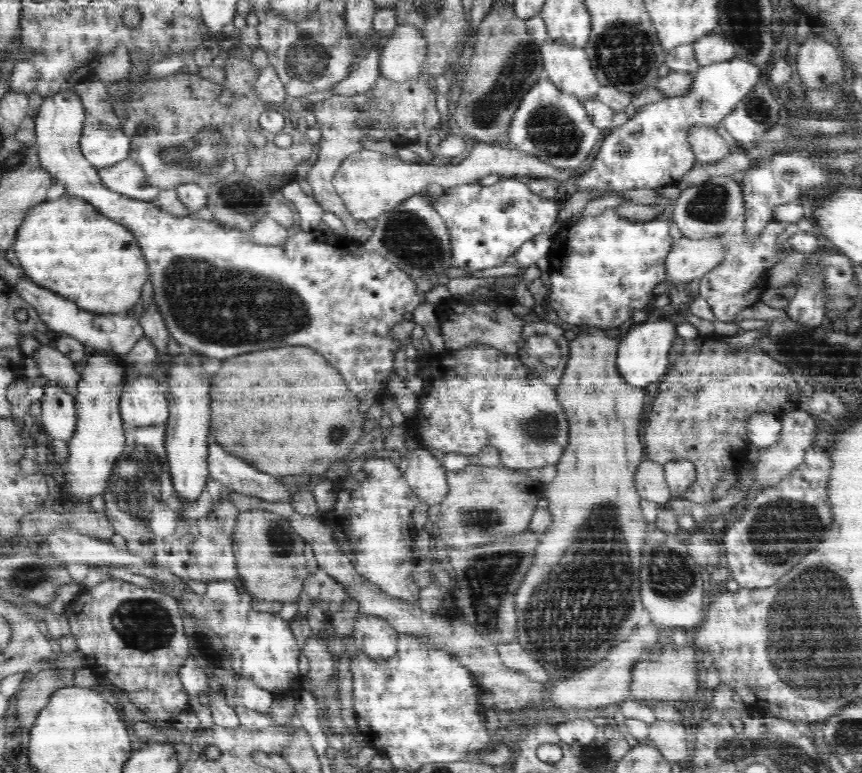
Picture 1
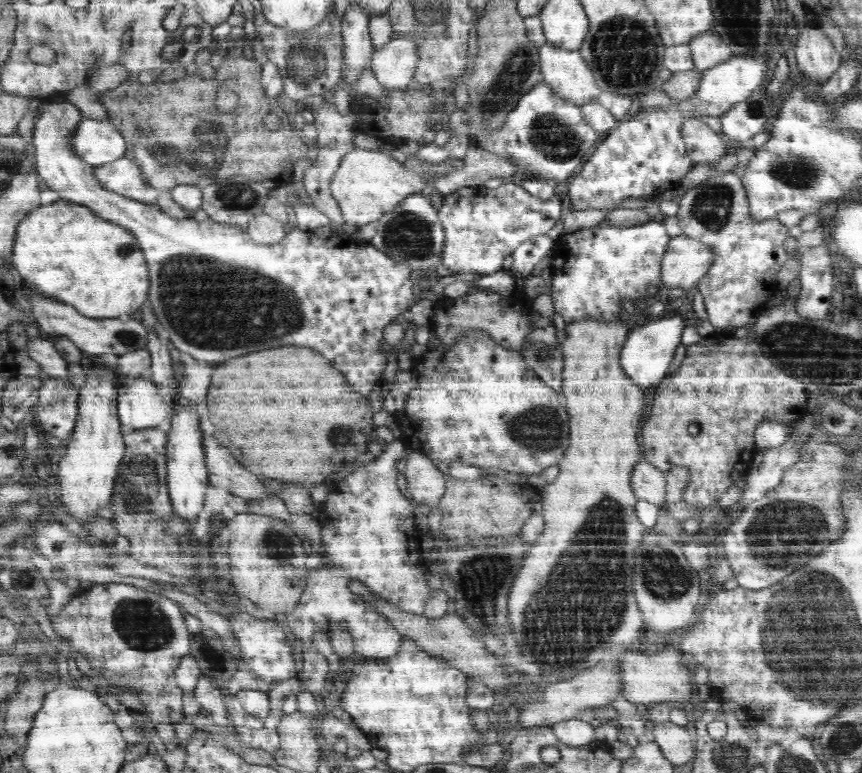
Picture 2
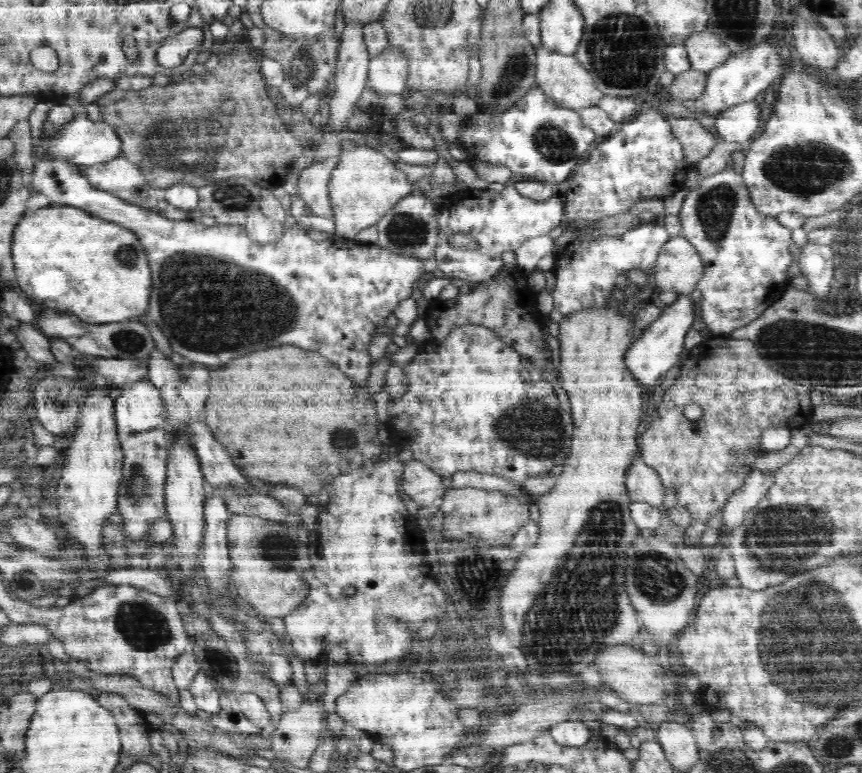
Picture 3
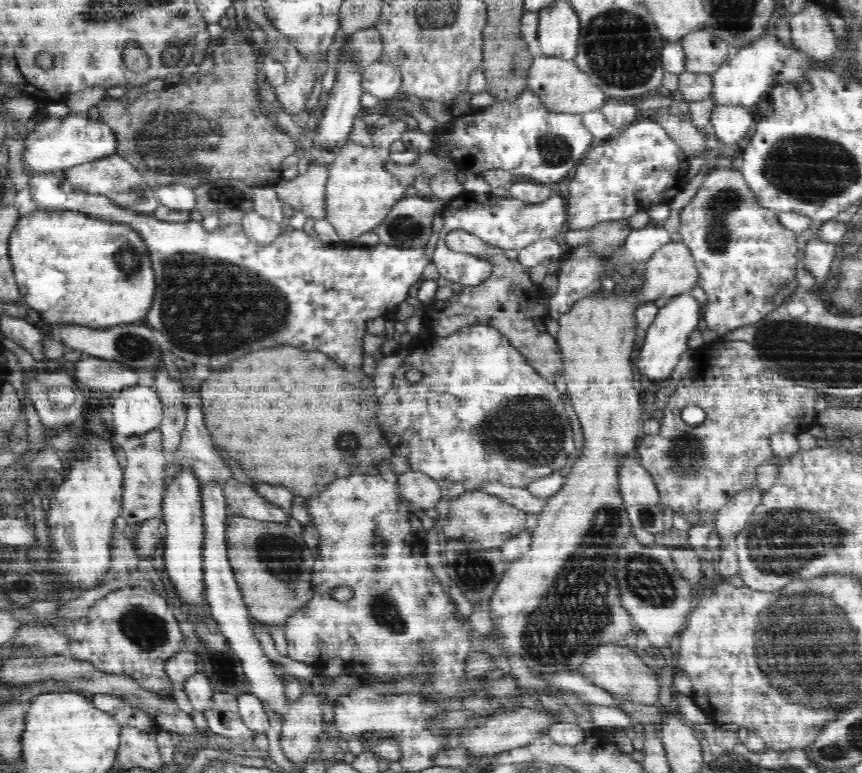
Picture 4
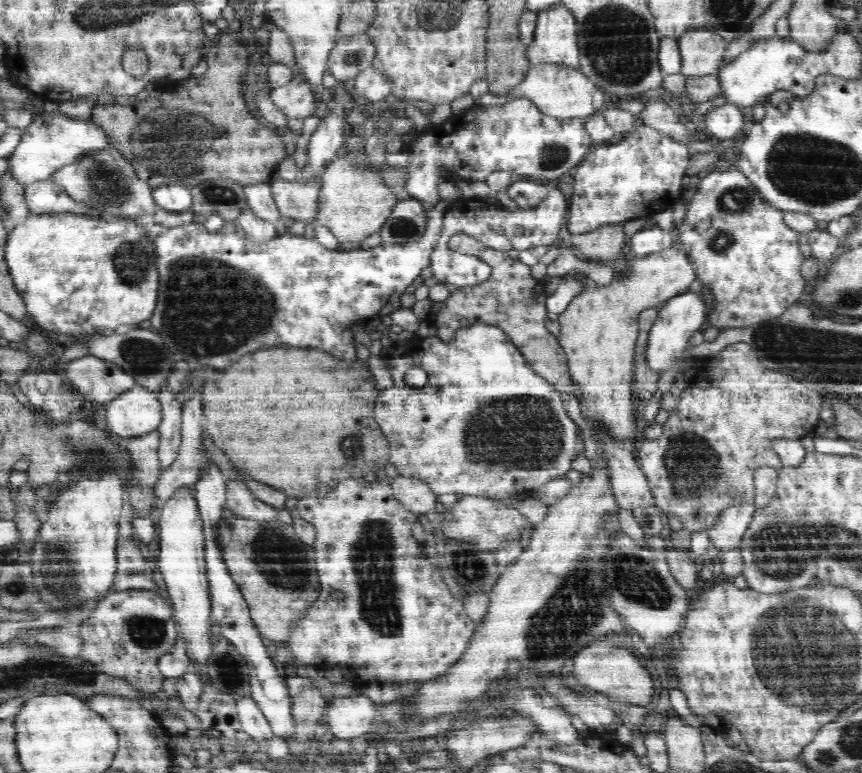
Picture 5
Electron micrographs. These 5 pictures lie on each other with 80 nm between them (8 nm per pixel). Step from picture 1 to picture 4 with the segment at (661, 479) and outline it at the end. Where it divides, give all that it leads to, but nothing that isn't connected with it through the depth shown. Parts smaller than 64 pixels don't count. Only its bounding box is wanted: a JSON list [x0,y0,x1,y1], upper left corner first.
[618,454,660,508]

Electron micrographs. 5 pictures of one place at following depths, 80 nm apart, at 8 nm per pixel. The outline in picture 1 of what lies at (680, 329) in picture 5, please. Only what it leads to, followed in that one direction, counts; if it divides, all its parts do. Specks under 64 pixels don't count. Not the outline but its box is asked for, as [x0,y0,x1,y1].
[616,320,676,389]

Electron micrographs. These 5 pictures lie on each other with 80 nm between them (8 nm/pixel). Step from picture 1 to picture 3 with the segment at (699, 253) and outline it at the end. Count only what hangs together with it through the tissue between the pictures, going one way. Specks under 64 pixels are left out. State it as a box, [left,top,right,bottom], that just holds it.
[653,234,704,295]

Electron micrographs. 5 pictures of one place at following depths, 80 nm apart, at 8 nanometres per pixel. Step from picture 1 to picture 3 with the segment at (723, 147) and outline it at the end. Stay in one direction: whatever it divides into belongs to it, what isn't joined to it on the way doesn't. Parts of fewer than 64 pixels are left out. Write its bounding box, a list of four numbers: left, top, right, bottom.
[668,117,720,165]

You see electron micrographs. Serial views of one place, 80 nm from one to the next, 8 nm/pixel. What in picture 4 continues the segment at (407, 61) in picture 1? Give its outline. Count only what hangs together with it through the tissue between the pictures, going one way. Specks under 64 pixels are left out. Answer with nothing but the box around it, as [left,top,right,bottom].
[361,60,402,102]

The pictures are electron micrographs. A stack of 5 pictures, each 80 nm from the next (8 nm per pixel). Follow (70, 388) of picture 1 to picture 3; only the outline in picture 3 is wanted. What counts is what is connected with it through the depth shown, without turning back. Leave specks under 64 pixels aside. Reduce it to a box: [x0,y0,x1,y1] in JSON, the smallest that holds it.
[16,323,57,369]

